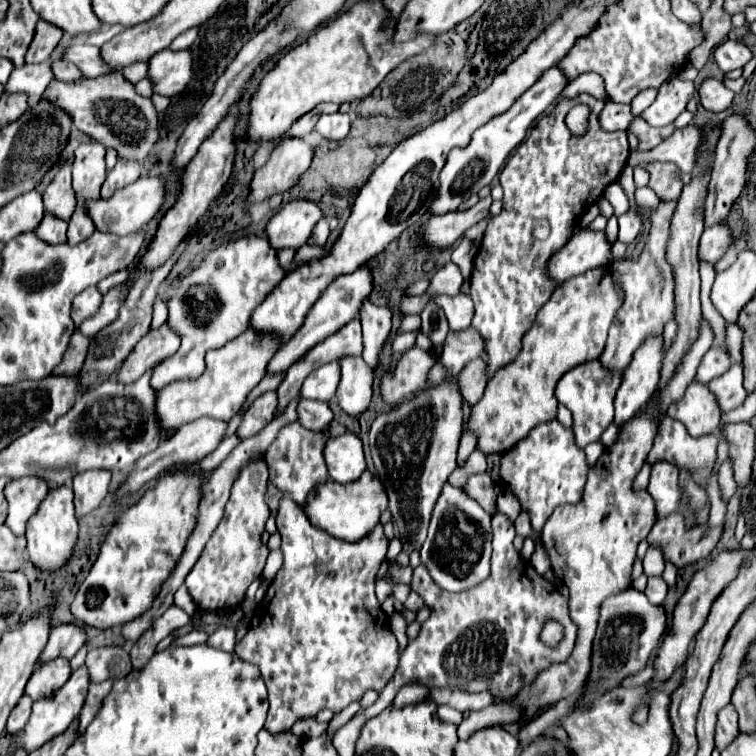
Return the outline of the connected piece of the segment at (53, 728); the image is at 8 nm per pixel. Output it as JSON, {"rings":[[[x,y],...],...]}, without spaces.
{"rings":[[[84,664],[84,666],[80,666],[76,672],[72,672],[70,680],[68,680],[60,690],[56,690],[56,694],[52,696],[52,700],[50,700],[50,698],[42,698],[40,702],[34,702],[34,706],[32,706],[32,716],[30,716],[26,728],[24,728],[20,734],[12,736],[10,754],[12,754],[20,744],[22,744],[28,752],[32,752],[32,750],[40,748],[44,742],[48,742],[50,738],[54,738],[54,736],[58,736],[58,734],[64,734],[64,730],[68,730],[68,726],[78,718],[80,708],[82,708],[82,704],[84,704],[84,698],[86,698],[86,694],[88,694],[88,686],[90,686],[90,678],[88,678],[88,668],[86,668],[86,664]]]}

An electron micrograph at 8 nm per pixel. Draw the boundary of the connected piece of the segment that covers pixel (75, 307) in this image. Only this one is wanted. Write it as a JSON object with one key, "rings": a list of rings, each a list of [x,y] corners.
{"rings":[[[92,286],[88,290],[84,290],[84,294],[78,294],[72,302],[72,320],[78,326],[84,318],[92,316],[102,302],[102,292],[98,290],[98,286]]]}

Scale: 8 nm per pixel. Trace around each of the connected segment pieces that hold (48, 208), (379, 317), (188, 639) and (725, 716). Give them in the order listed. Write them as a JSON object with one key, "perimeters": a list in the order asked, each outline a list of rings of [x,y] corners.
{"perimeters":[[[[64,162],[62,170],[54,176],[44,192],[44,212],[52,214],[64,222],[70,222],[72,210],[76,210],[76,196],[72,190],[70,164]]],[[[366,300],[360,310],[360,320],[362,320],[362,334],[364,334],[362,358],[372,370],[376,370],[380,352],[390,334],[392,308],[390,306],[374,306]]],[[[193,629],[185,636],[179,637],[174,642],[173,646],[193,646],[203,644],[206,643],[207,639],[208,639],[207,633],[198,629]]],[[[732,704],[724,706],[718,712],[718,724],[716,724],[716,750],[724,750],[734,738],[738,736],[738,714]]]]}

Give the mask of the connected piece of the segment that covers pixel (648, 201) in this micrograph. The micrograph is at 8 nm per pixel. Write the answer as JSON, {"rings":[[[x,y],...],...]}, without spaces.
{"rings":[[[649,187],[636,188],[634,195],[636,203],[640,206],[656,208],[660,202],[655,192]]]}

